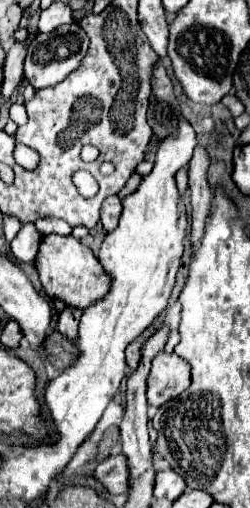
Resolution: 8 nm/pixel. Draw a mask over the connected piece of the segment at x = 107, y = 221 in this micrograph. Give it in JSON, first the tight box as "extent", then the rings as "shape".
{"extent":[101,195,121,233],"shape":[[[111,195],[107,201],[103,201],[103,207],[101,207],[101,223],[103,223],[105,233],[117,227],[119,215],[121,215],[121,201],[117,195]]]}

